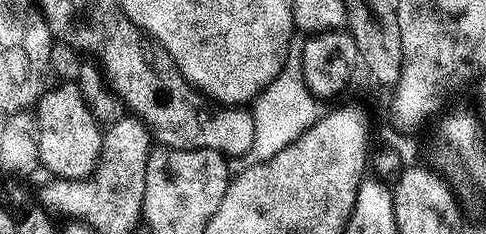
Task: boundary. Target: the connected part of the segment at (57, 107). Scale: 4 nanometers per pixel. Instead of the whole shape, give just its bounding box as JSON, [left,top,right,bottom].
[35,82,102,180]

